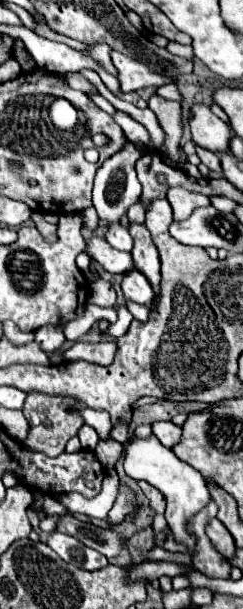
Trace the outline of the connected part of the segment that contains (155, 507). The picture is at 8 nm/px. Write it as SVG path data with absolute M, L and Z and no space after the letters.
M139 481L139 487L143 489L143 493L145 493L147 501L149 501L151 511L153 511L155 515L161 515L161 513L165 511L165 497L161 495L161 491L153 489L153 487L151 487L149 483L145 483L145 481Z

